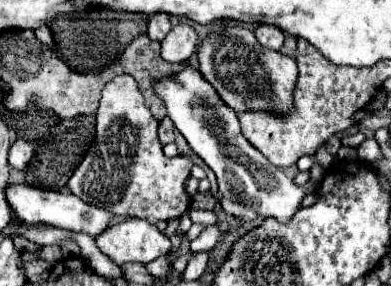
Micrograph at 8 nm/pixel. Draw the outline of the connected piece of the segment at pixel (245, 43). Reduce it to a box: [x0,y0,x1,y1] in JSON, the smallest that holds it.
[198,27,298,113]

